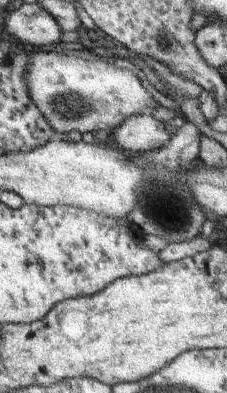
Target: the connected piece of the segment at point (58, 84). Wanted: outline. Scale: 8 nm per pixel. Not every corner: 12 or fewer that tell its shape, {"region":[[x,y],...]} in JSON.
{"region":[[29,53],[29,94],[56,134],[112,130],[157,102],[129,68]]}

